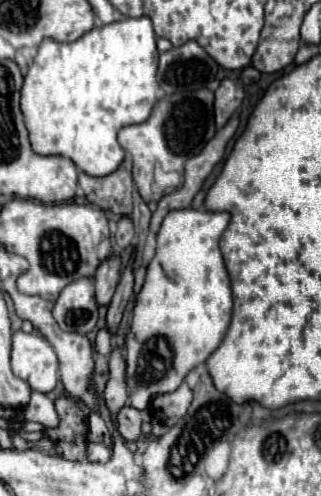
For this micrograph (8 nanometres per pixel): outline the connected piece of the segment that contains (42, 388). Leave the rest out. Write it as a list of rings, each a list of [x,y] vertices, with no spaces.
[[[16,331],[12,337],[12,371],[40,393],[54,391],[60,375],[56,351],[40,333]]]

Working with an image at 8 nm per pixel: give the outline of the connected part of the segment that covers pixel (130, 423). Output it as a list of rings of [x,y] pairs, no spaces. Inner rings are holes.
[[[126,407],[118,413],[118,429],[126,441],[138,441],[142,437],[142,423],[150,421],[150,411]]]

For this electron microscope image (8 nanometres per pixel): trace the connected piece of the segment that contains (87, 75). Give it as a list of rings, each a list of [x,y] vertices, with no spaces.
[[[148,17],[122,19],[104,27],[94,27],[84,37],[72,43],[58,43],[44,39],[38,47],[34,63],[24,75],[22,85],[22,113],[30,133],[32,149],[38,155],[60,155],[76,163],[80,171],[92,177],[106,177],[114,173],[124,161],[124,149],[118,145],[116,135],[126,125],[136,125],[148,119],[154,103],[158,101],[156,85],[158,49],[152,23]]]

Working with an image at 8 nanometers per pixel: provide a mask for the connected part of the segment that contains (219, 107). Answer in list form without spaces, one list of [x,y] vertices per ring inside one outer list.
[[[224,79],[220,87],[216,89],[216,101],[214,101],[214,115],[216,115],[216,127],[222,129],[230,115],[242,105],[244,101],[244,89],[238,81]]]

